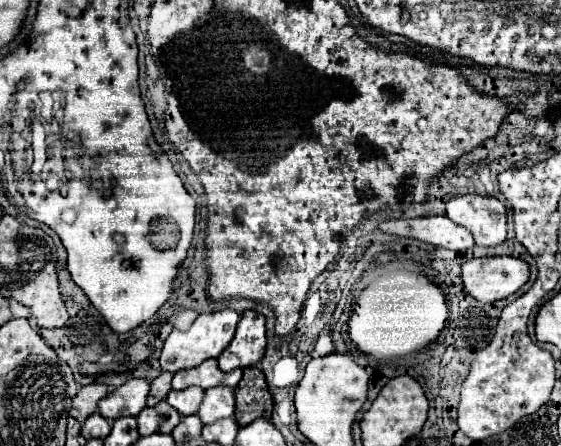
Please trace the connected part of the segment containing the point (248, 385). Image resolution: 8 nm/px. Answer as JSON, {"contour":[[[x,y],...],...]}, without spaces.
{"contour":[[[257,367],[243,369],[241,383],[235,389],[235,401],[237,401],[235,419],[241,427],[249,425],[259,417],[271,419],[273,399],[269,395],[265,375]]]}

